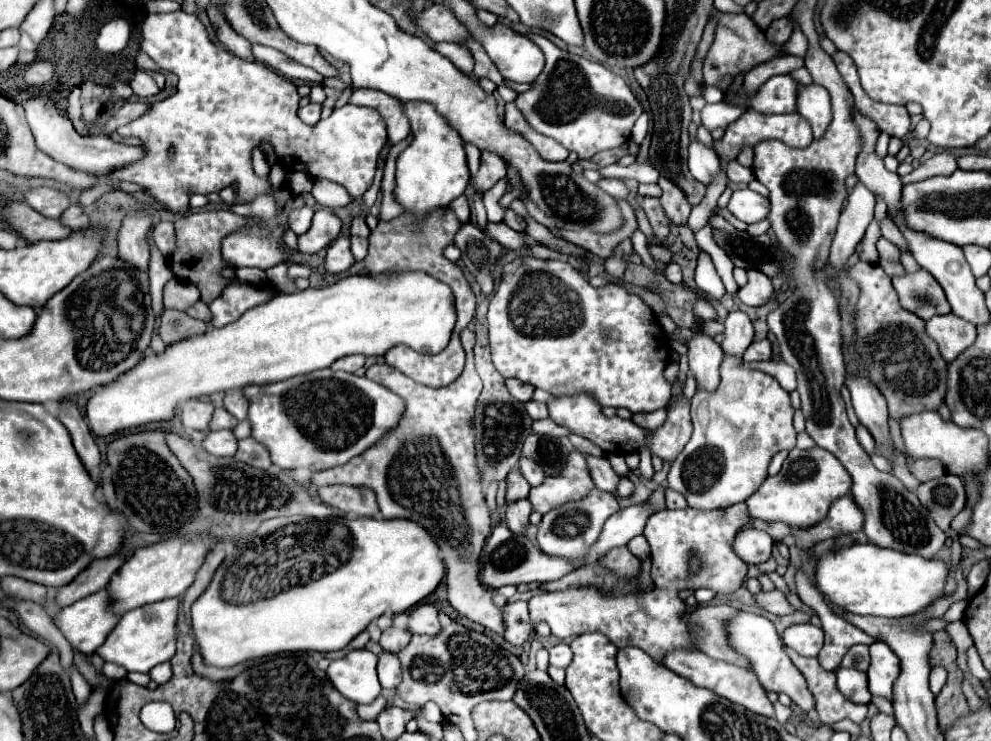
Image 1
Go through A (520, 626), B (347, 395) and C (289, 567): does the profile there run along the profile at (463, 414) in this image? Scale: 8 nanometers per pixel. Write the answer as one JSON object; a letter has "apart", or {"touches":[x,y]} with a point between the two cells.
{"A":{"touches":[504,621]},"B":{"touches":[387,432]},"C":{"touches":[428,532]}}

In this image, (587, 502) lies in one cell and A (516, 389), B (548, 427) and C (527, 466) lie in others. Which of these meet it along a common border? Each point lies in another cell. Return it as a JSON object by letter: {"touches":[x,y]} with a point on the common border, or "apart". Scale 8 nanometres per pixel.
{"A":"apart","B":"apart","C":"apart"}

